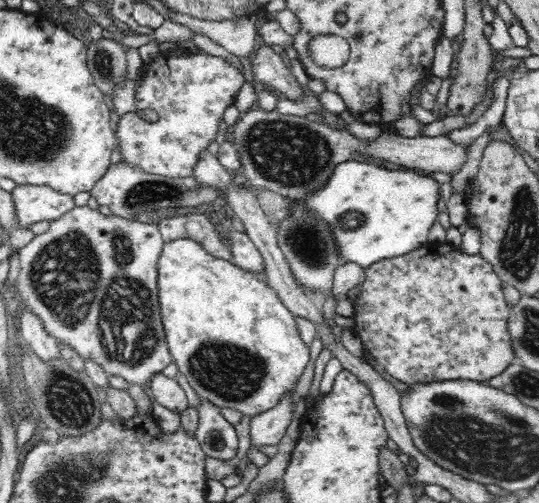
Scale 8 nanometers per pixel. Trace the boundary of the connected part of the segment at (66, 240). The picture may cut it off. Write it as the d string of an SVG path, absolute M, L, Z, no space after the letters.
M88 205L75 206L19 250L20 275L16 286L22 311L28 309L38 315L58 345L70 346L83 359L98 362L107 374L146 388L150 377L172 362L157 297L156 263L164 244L155 223L146 224L116 214L104 216Z

